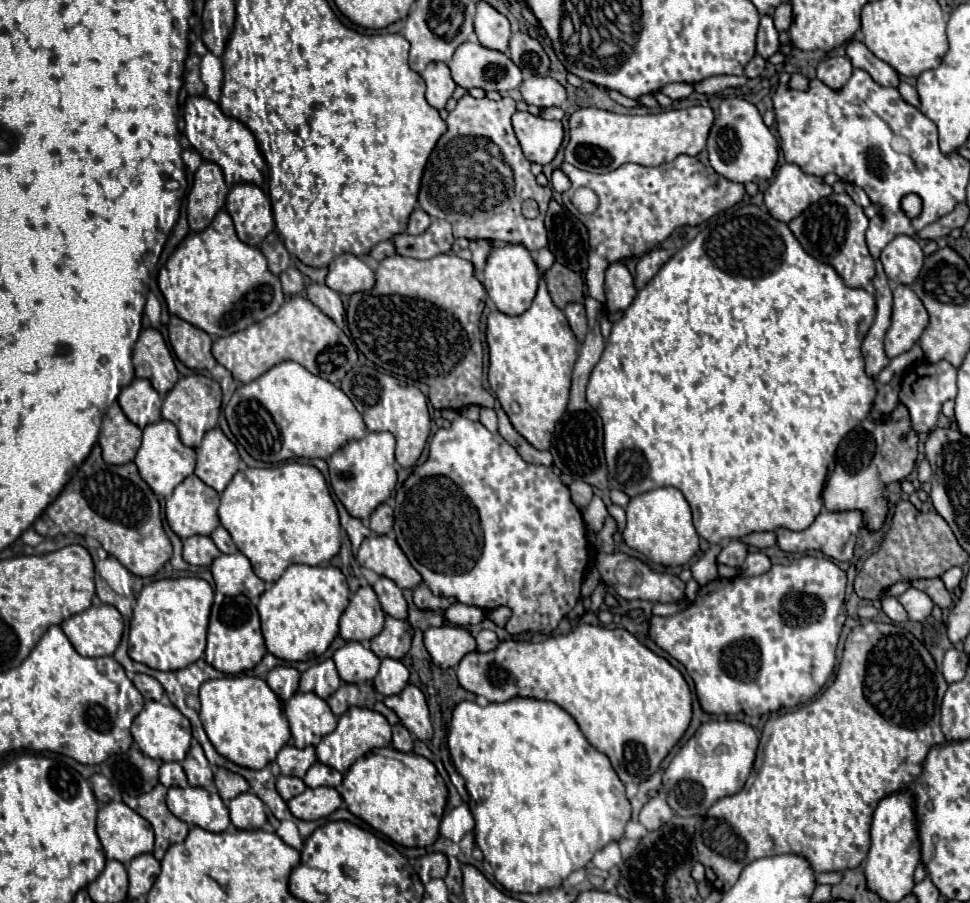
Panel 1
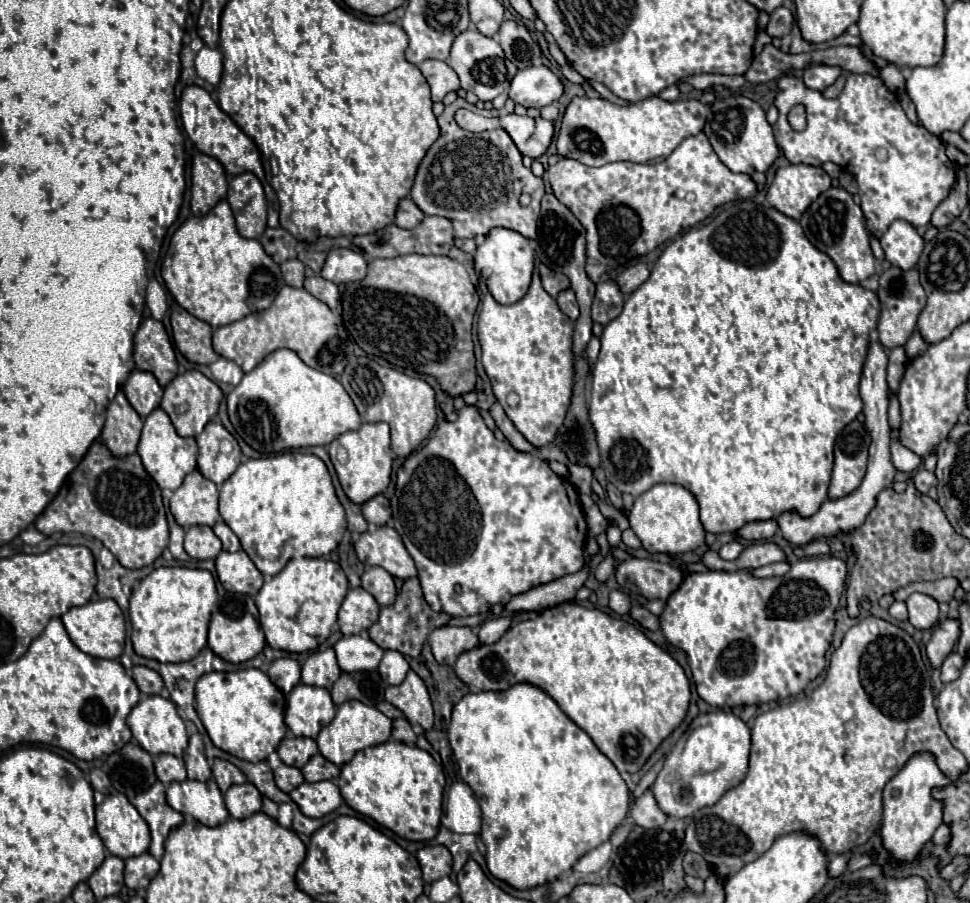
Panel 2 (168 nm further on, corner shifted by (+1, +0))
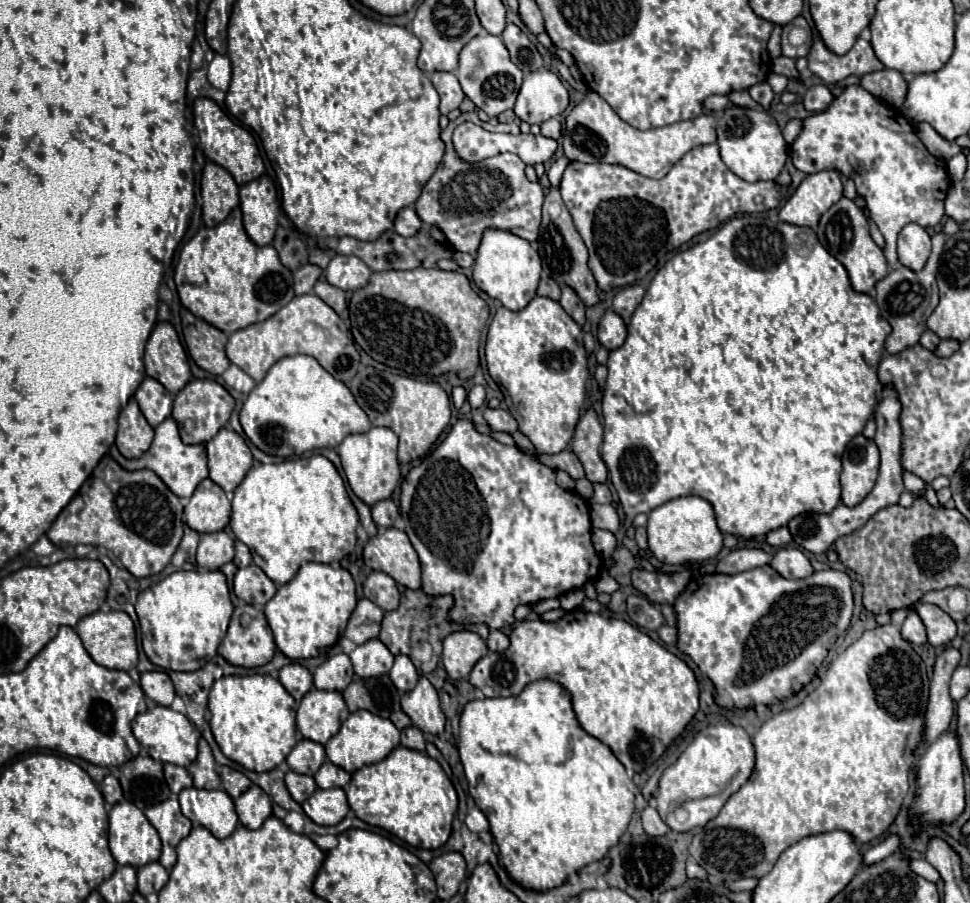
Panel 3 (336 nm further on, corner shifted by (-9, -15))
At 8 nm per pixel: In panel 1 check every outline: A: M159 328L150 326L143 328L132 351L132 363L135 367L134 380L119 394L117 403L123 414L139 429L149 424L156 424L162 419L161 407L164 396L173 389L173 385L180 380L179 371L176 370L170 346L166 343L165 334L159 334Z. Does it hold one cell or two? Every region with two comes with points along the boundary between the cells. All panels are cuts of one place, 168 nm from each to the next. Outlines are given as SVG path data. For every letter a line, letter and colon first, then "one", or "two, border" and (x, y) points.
A: two, border (135, 377), (146, 379), (162, 398)

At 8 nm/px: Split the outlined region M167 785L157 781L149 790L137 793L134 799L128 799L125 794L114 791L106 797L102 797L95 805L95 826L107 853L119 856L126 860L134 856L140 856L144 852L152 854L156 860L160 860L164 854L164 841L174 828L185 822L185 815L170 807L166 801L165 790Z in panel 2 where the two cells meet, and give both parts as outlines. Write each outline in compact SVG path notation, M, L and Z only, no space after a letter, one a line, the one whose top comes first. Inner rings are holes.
M157 781L149 790L137 793L137 796L130 800L150 827L151 844L147 852L156 857L156 860L160 860L164 854L164 841L168 834L172 829L181 826L186 817L170 807L166 801L166 789L167 785Z
M114 791L106 797L101 798L95 805L95 826L96 832L100 836L104 846L107 848L107 853L113 856L119 856L126 860L134 856L140 856L149 850L151 844L150 827L138 810L131 804L130 799L121 792Z

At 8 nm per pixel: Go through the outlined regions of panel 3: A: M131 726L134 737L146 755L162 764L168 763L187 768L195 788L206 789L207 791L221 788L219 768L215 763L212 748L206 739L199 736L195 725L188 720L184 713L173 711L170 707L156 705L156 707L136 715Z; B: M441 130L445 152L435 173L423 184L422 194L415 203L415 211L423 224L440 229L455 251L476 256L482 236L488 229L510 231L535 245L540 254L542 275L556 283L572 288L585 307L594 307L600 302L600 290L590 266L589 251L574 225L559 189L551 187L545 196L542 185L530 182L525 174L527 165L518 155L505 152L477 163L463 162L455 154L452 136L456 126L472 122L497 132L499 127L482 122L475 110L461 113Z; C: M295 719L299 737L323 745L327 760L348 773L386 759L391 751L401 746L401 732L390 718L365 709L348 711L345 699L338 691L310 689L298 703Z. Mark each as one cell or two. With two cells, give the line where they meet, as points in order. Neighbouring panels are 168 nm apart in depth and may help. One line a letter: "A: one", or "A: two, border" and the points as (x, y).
A: two, border (199, 736), (196, 744), (197, 753), (187, 768)
B: two, border (545, 196), (540, 211), (541, 221), (535, 245)
C: two, border (350, 711), (338, 729), (323, 746)

